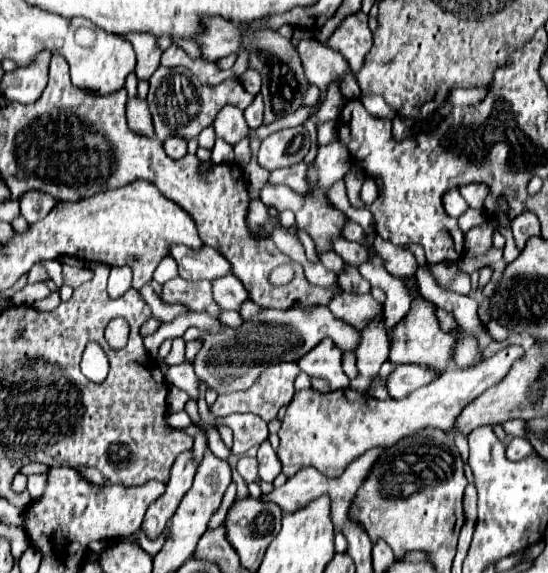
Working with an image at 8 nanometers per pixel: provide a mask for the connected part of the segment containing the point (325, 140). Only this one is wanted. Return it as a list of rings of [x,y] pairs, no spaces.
[[[336,120],[328,121],[318,125],[317,138],[319,145],[327,145],[337,139],[338,122]]]

